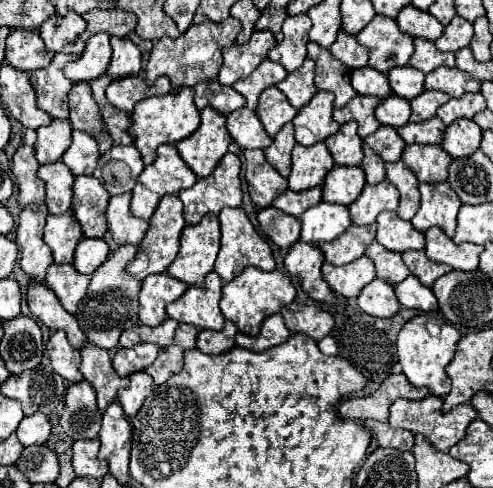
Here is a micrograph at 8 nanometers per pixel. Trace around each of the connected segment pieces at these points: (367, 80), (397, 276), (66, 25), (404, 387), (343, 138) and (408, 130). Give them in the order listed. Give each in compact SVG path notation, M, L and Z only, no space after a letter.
M369 66L353 70L351 72L351 84L353 84L355 92L361 96L377 96L379 100L385 100L393 94L393 90L389 88L387 76L369 68Z
M377 242L369 244L369 248L365 250L365 256L373 260L373 264L377 268L377 278L387 280L393 286L399 284L401 280L405 280L411 274L409 268L403 264L401 254L389 252L381 244L377 244Z
M69 12L67 16L53 16L53 20L47 20L39 28L39 34L49 52L81 54L83 42L79 40L79 36L83 30L85 30L85 20L79 14Z
M391 374L383 380L383 384L369 396L363 398L349 398L339 406L339 416L355 422L363 422L367 418L387 422L389 418L389 406L397 398L407 400L421 400L429 394L429 388L417 388L413 386L405 374Z
M347 122L341 130L329 140L325 140L333 160L337 166L359 166L363 152L361 152L361 138L357 136L357 122Z
M435 116L425 122L409 122L401 128L397 128L399 136L405 140L405 144L441 144L445 134L445 124Z

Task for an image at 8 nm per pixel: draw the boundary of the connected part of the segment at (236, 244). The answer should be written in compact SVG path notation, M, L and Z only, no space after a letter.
M223 208L219 212L219 222L221 222L221 248L219 248L219 254L215 260L215 272L225 282L231 282L247 266L255 266L255 268L265 270L265 272L275 268L275 260L273 260L269 244L255 232L255 228L253 228L253 224L247 218L243 208Z

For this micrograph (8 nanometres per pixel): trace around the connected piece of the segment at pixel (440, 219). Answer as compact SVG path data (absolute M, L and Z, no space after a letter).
M447 182L439 184L419 184L421 206L411 218L415 230L425 232L431 226L439 226L449 238L455 236L457 228L457 210L461 206L457 194Z

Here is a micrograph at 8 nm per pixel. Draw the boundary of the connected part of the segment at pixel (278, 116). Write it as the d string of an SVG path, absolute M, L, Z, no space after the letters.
M275 86L261 92L255 112L271 138L279 132L283 124L291 122L297 116L297 110L287 102L287 98Z

